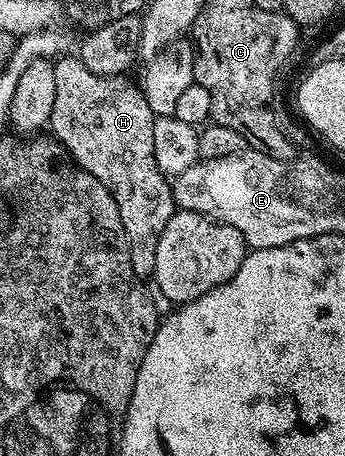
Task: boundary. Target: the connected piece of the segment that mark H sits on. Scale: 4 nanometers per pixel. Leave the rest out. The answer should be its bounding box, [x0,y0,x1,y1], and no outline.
[48,56,175,280]

